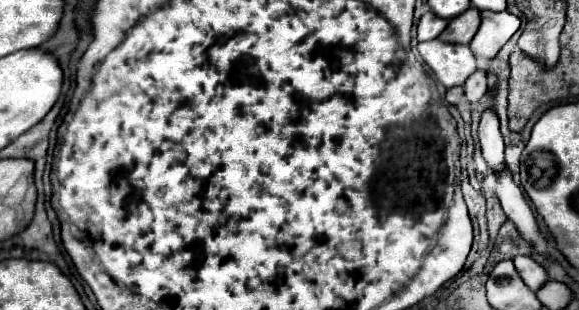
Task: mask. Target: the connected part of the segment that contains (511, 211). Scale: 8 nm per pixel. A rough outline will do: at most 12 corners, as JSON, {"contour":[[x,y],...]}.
{"contour":[[505,167],[495,195],[527,241],[541,239],[537,221]]}

